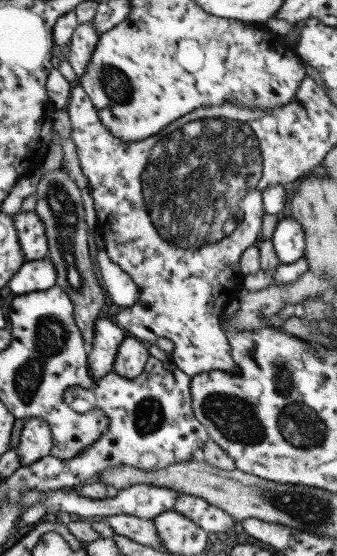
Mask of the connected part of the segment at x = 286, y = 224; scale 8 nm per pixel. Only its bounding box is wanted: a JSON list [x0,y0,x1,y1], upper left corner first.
[270,216,304,264]

